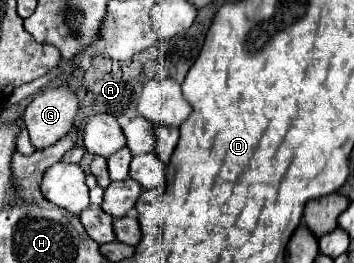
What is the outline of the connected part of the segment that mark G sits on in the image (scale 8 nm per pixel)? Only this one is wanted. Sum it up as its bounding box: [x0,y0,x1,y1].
[23,86,77,150]

